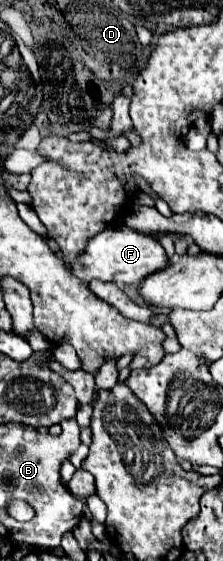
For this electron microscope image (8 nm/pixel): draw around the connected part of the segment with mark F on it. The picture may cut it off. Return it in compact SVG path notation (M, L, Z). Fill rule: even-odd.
M17 204L17 210L19 210L19 216L25 220L25 224L45 238L45 242L55 252L55 256L83 284L89 284L91 280L103 280L103 282L115 282L115 284L135 284L135 282L141 282L145 276L149 276L149 274L153 274L157 270L163 270L169 264L163 246L155 238L143 236L143 234L139 234L139 232L135 232L135 230L131 230L127 226L121 226L121 224L115 224L111 228L105 228L97 236L91 236L91 240L87 240L87 244L85 244L83 254L79 254L71 264L71 260L67 260L59 252L59 246L55 244L55 240L51 240L51 236L47 236L47 228L41 224L39 216L35 214L35 210L31 206L27 206L27 204Z

